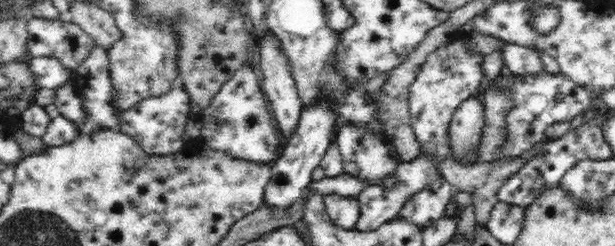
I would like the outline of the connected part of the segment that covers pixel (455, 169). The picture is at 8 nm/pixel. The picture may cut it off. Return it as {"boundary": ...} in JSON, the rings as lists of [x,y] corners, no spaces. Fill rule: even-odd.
{"boundary":[[[542,141],[538,142],[534,148],[530,148],[530,150],[526,150],[520,158],[516,158],[516,160],[508,160],[508,162],[485,162],[485,163],[470,163],[470,164],[462,164],[455,160],[455,158],[446,159],[442,162],[441,167],[439,168],[439,172],[441,172],[446,180],[450,181],[450,184],[453,184],[454,188],[457,190],[473,190],[473,214],[471,219],[477,219],[479,222],[479,226],[486,228],[487,222],[490,216],[490,210],[492,210],[492,206],[496,204],[496,188],[502,184],[502,180],[512,172],[512,170],[518,170],[518,168],[522,168],[522,164],[526,162],[526,160],[530,160],[540,152],[540,146],[542,146]]]}

